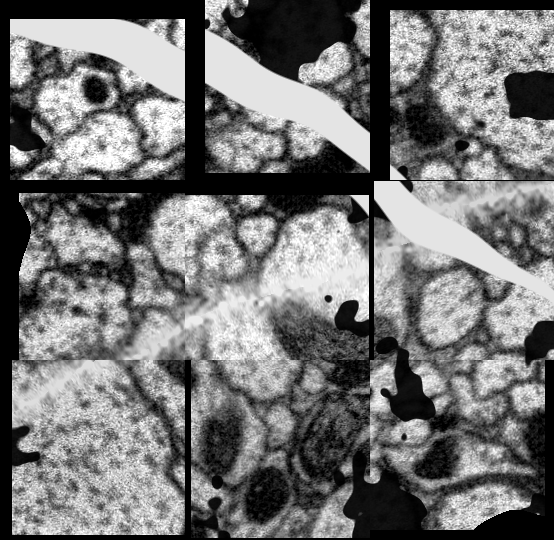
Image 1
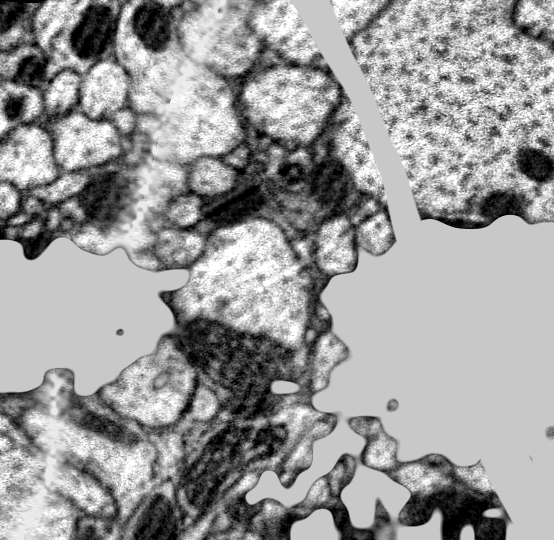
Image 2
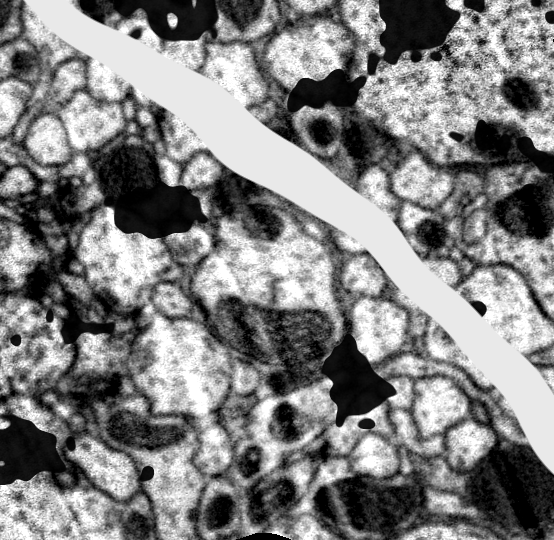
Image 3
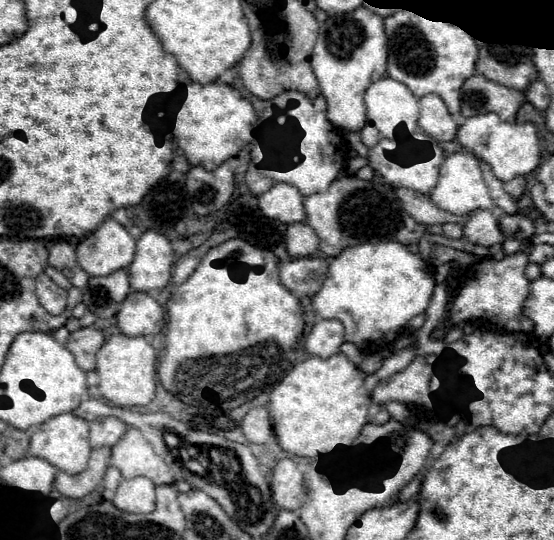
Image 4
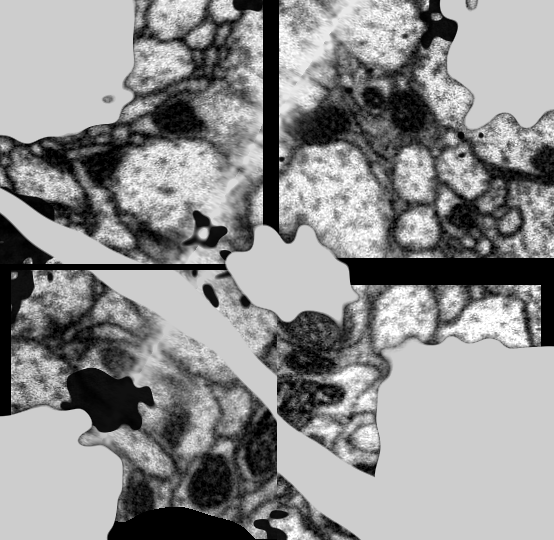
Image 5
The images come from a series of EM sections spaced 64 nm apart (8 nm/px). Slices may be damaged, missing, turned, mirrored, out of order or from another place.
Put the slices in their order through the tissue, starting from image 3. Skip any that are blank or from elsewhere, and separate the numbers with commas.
3, 4, 2, 5, 1

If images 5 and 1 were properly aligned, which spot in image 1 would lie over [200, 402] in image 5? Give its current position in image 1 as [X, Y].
[243, 421]

